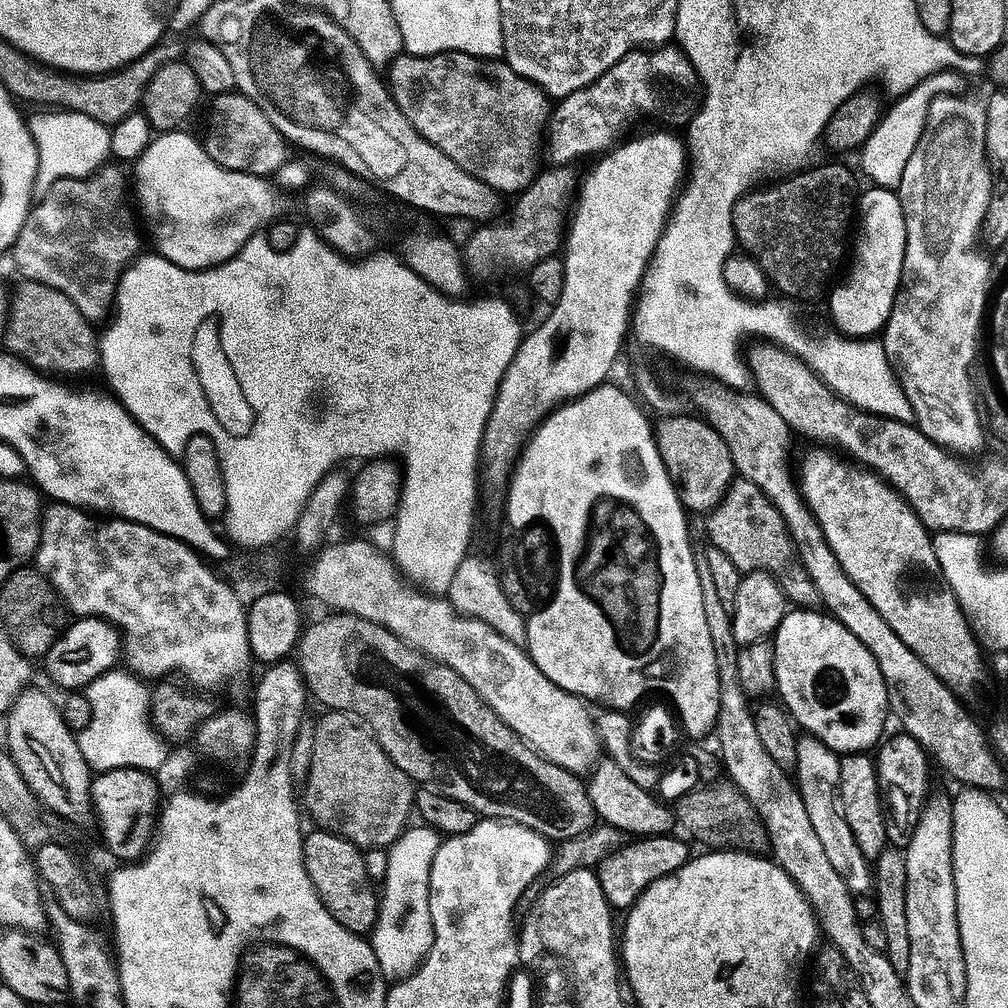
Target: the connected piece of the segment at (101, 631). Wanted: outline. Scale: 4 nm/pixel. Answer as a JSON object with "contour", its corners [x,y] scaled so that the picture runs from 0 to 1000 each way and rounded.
{"contour":[[[84,611],[68,618],[46,652],[49,673],[60,683],[78,683],[78,685],[85,684],[94,675],[114,664],[120,655],[119,625],[107,616],[92,611]]]}

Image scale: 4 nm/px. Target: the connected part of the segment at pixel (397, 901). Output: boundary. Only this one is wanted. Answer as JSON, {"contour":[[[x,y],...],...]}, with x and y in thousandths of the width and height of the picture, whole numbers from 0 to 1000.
{"contour":[[[412,819],[406,820],[402,824],[401,828],[394,831],[393,836],[389,838],[388,841],[384,842],[383,849],[385,849],[385,858],[381,861],[381,881],[379,877],[379,888],[377,889],[377,906],[373,912],[373,920],[369,922],[367,926],[367,936],[371,946],[375,950],[375,958],[379,958],[382,969],[386,973],[392,974],[395,972],[401,972],[405,968],[411,967],[417,960],[417,956],[422,952],[427,946],[429,941],[429,936],[433,928],[431,927],[431,919],[429,918],[429,908],[427,907],[427,863],[431,859],[431,851],[435,847],[438,836],[438,829],[430,821],[424,819],[416,819],[417,821],[412,821]]]}

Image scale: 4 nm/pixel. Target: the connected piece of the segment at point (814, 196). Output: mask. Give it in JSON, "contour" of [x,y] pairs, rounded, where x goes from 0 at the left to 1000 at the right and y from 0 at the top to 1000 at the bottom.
{"contour":[[[817,165],[810,169],[804,169],[802,171],[797,170],[791,172],[790,175],[784,178],[782,181],[772,183],[766,187],[760,187],[758,188],[743,189],[743,191],[737,194],[732,201],[728,204],[728,226],[730,230],[731,241],[740,247],[743,251],[750,253],[755,261],[759,264],[759,269],[766,275],[767,285],[770,285],[776,290],[774,291],[777,295],[789,298],[808,298],[810,297],[817,288],[819,279],[822,278],[823,274],[826,272],[827,268],[830,266],[831,262],[834,260],[837,250],[839,248],[839,238],[841,236],[841,228],[843,226],[843,220],[847,218],[847,211],[849,208],[849,195],[851,189],[849,190],[849,177],[845,173],[844,169],[837,165]]]}

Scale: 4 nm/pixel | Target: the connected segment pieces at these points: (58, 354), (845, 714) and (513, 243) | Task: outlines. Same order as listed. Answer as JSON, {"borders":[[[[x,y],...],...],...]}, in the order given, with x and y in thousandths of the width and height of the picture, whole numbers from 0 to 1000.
{"borders":[[[[24,278],[21,279],[20,282],[21,283],[17,287],[14,286],[12,290],[11,312],[8,313],[7,329],[2,334],[3,340],[6,340],[7,343],[5,346],[11,352],[17,353],[21,357],[27,359],[37,368],[42,368],[46,371],[53,371],[56,373],[63,373],[62,371],[77,373],[91,368],[94,364],[96,366],[99,361],[98,332],[97,329],[93,327],[94,322],[92,318],[85,316],[84,313],[77,307],[77,304],[75,304],[65,292],[62,292],[61,289],[54,288],[53,285],[44,284],[41,281],[36,281],[33,278]]],[[[813,605],[783,606],[781,613],[774,618],[774,624],[768,628],[773,693],[787,715],[801,729],[811,730],[823,744],[830,748],[860,747],[874,737],[878,729],[877,717],[883,714],[880,679],[875,665],[867,649],[839,621],[816,606],[810,606]]],[[[552,165],[547,169],[549,171],[537,170],[533,174],[527,185],[515,195],[516,203],[505,218],[500,216],[473,225],[476,227],[465,236],[464,243],[459,243],[460,265],[469,279],[488,278],[499,270],[523,272],[530,264],[534,264],[534,260],[557,249],[573,175],[571,179],[570,173],[566,171],[568,168],[563,165]]]]}

